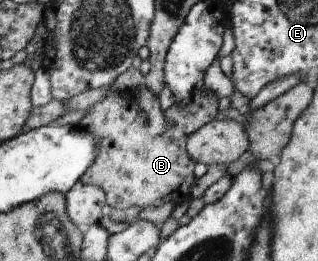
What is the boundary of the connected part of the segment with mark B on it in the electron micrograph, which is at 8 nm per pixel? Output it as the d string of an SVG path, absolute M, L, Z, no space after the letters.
M134 88L110 90L102 100L85 110L84 115L74 125L79 128L79 132L93 135L97 144L97 157L94 157L78 181L101 188L108 209L162 206L168 201L180 202L183 198L186 200L190 186L196 178L192 175L195 162L185 153L185 144L189 134L214 119L218 111L218 97L214 97L210 92L204 94L196 91L183 105L180 101L172 103L165 111L161 111L166 130L160 135L150 136L147 132L146 115L138 107L133 94Z

